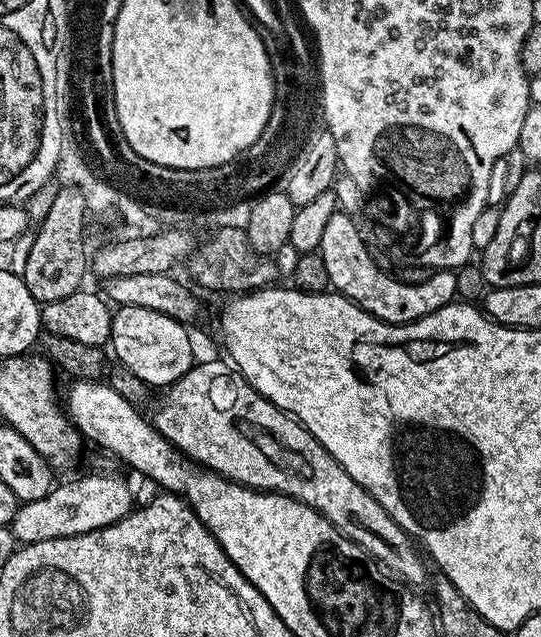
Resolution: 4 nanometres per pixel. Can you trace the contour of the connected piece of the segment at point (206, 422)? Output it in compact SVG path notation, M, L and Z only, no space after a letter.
M228 360L205 361L194 364L178 381L164 390L157 410L151 414L153 426L172 443L180 453L197 462L210 473L235 481L251 489L267 493L282 493L301 501L307 507L319 510L343 536L351 539L385 570L386 573L404 581L410 587L418 587L425 581L425 569L417 558L414 542L391 515L362 485L355 483L351 475L307 431L296 417L289 416L275 407L263 395L249 386L247 379Z

